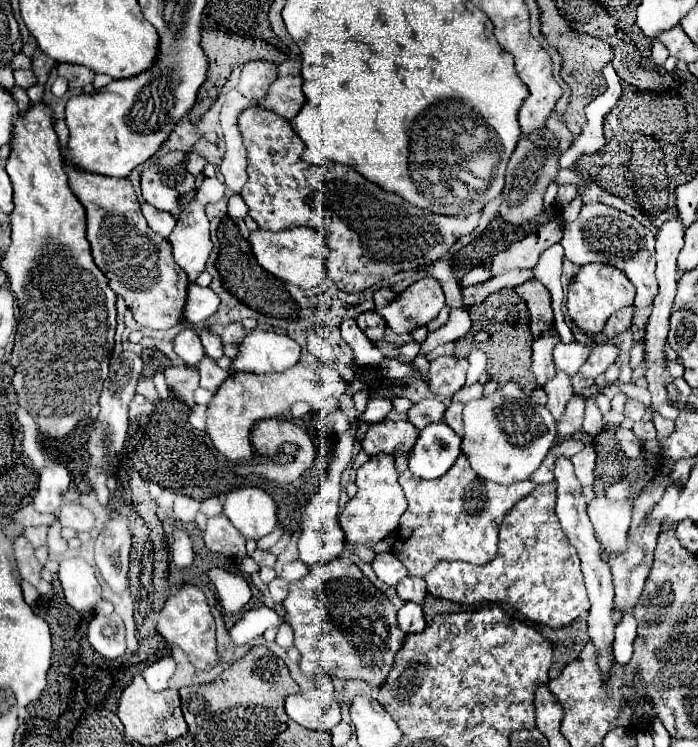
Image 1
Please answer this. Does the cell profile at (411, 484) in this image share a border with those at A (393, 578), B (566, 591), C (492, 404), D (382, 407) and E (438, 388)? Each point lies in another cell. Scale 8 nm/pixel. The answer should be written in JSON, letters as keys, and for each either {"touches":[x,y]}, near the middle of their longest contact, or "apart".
{"A":{"touches":[401,561]},"B":{"touches":[497,543]},"C":{"touches":[490,479]},"D":"apart","E":"apart"}

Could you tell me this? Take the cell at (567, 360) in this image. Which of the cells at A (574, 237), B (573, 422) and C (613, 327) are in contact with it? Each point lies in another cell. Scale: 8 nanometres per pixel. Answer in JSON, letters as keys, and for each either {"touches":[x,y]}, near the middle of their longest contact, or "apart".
{"A":"apart","B":"apart","C":"apart"}

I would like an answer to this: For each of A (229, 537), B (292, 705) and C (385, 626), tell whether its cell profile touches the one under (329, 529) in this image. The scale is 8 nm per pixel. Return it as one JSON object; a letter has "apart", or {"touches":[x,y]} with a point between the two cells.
{"A":"apart","B":"apart","C":{"touches":[326,562]}}

